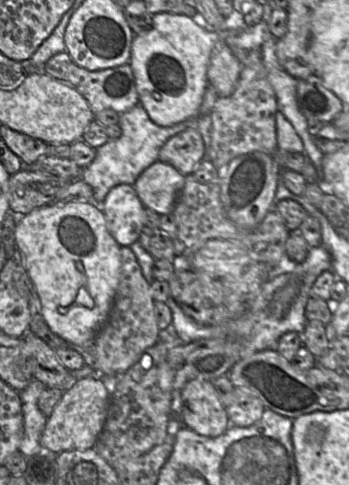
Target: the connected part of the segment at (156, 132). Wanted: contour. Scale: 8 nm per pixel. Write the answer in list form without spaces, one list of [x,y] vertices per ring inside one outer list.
[[[140,103],[119,114],[120,137],[109,139],[96,148],[94,160],[82,170],[81,178],[92,187],[94,203],[97,205],[103,203],[113,187],[119,184],[134,185],[138,176],[158,160],[160,148],[169,138],[189,127],[196,128],[196,119],[188,119],[173,126],[159,126],[150,119]]]

